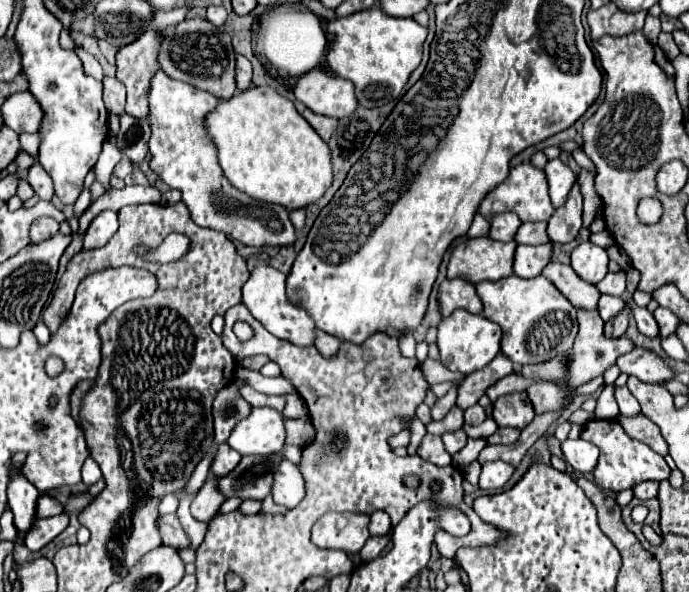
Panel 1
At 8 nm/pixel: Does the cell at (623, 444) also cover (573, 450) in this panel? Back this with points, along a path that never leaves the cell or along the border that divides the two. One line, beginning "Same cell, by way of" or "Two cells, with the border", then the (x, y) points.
Two cells, with the border (581, 438), (587, 441), (591, 441), (591, 443), (597, 445), (600, 451), (597, 466), (595, 467), (595, 470), (592, 472)

